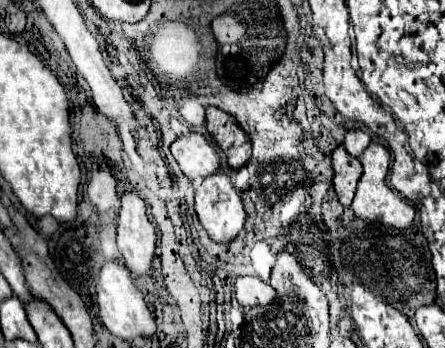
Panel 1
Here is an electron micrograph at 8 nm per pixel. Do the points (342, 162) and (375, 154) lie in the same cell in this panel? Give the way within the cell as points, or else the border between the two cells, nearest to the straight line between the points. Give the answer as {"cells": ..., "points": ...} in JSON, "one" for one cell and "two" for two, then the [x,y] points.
{"cells":"two","points":[[351,207],[352,201],[354,200],[356,194],[357,184],[359,183],[359,180],[362,176],[362,164],[358,158]]}

